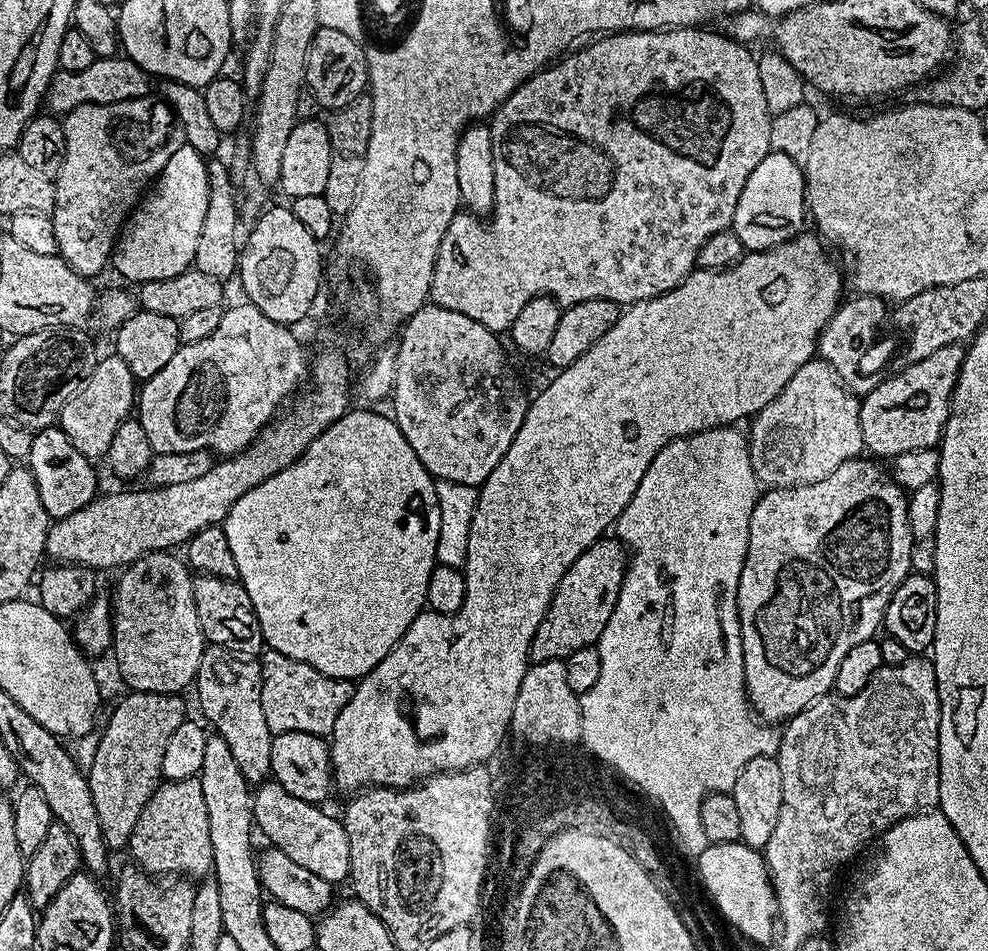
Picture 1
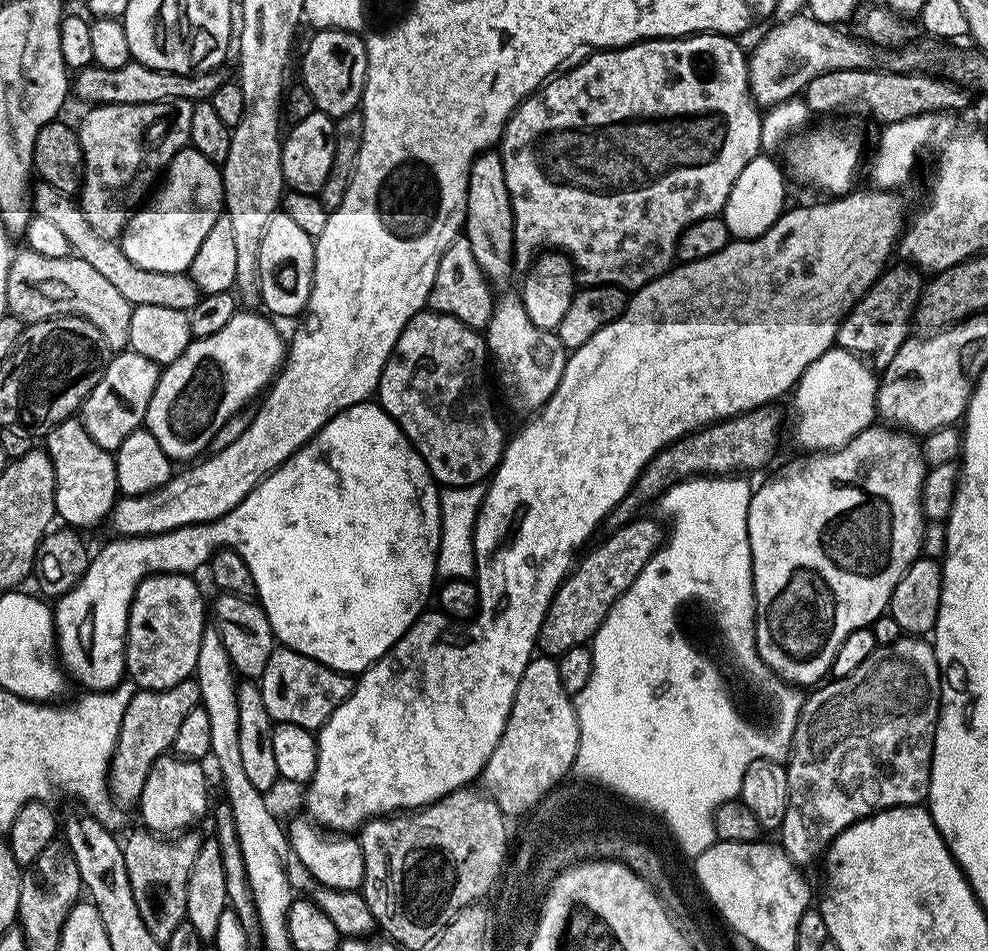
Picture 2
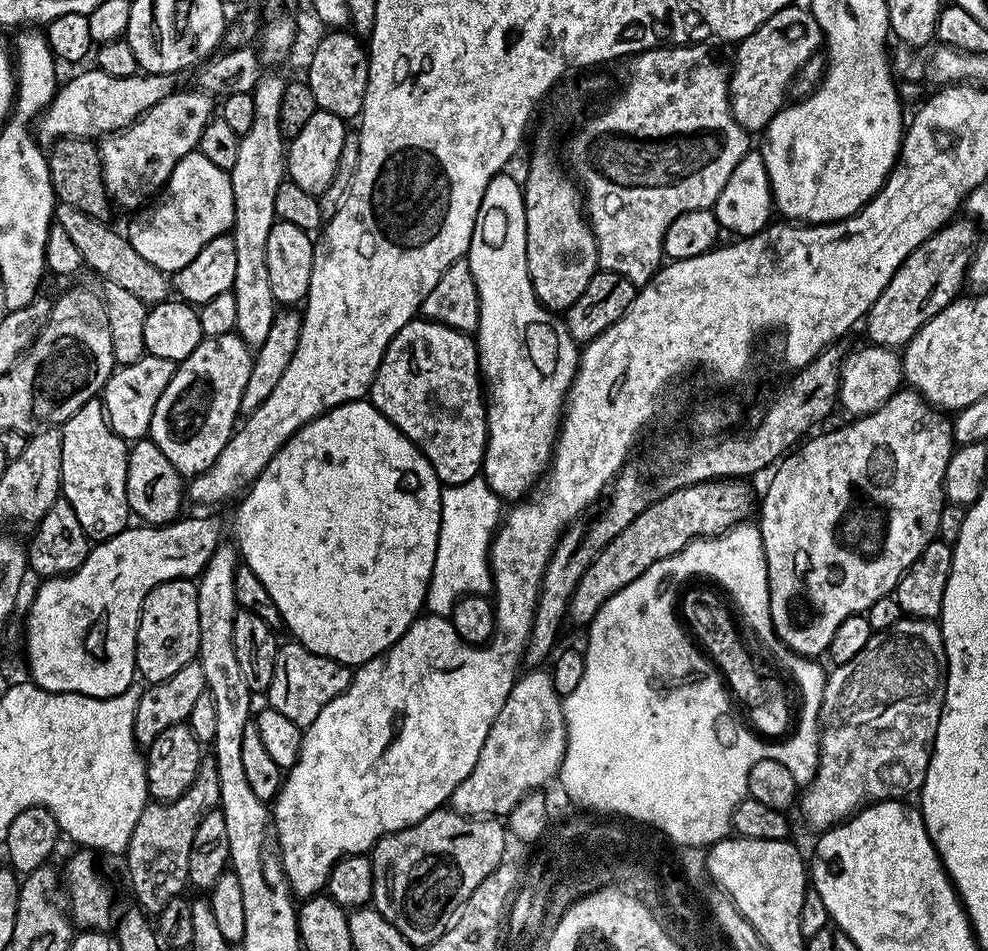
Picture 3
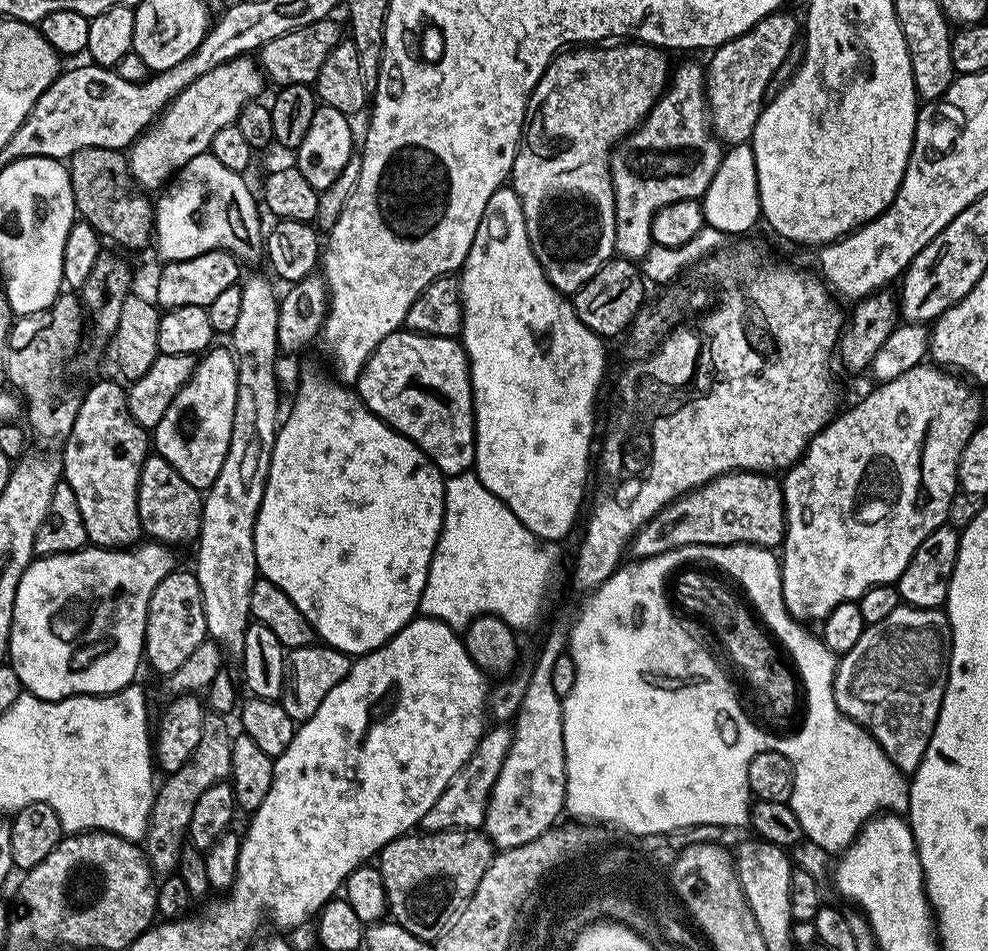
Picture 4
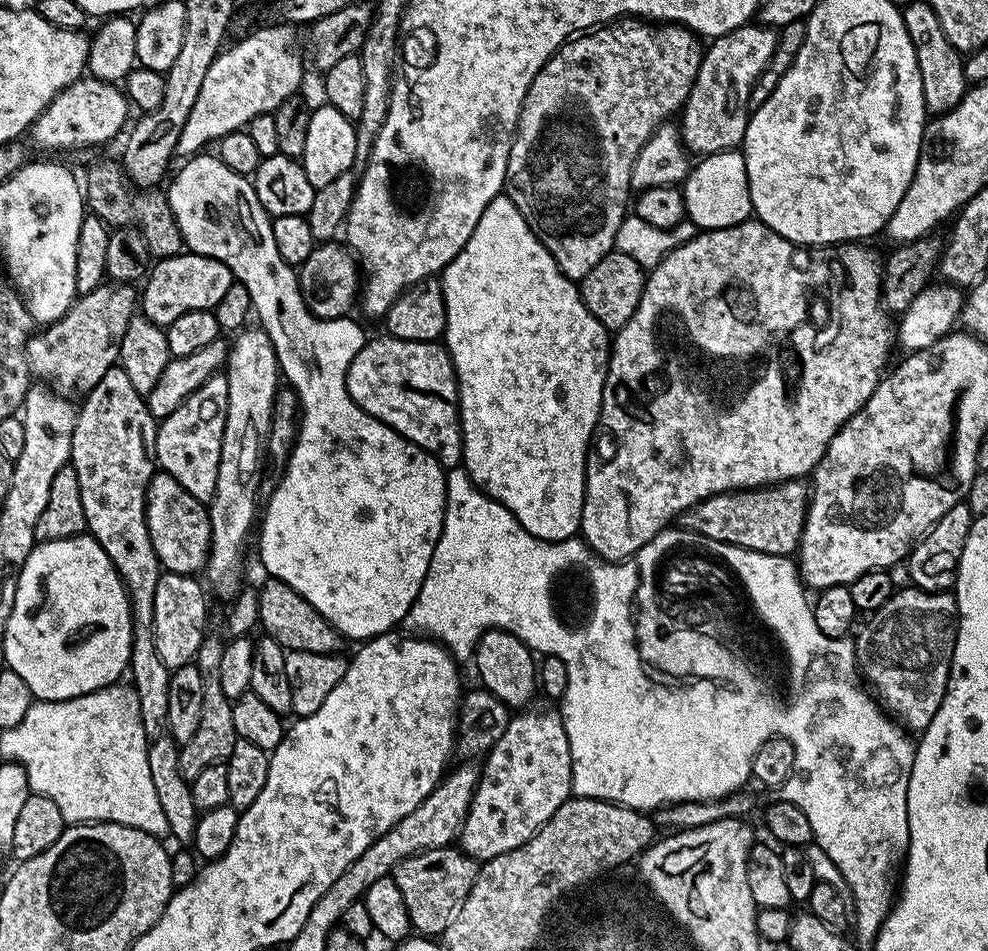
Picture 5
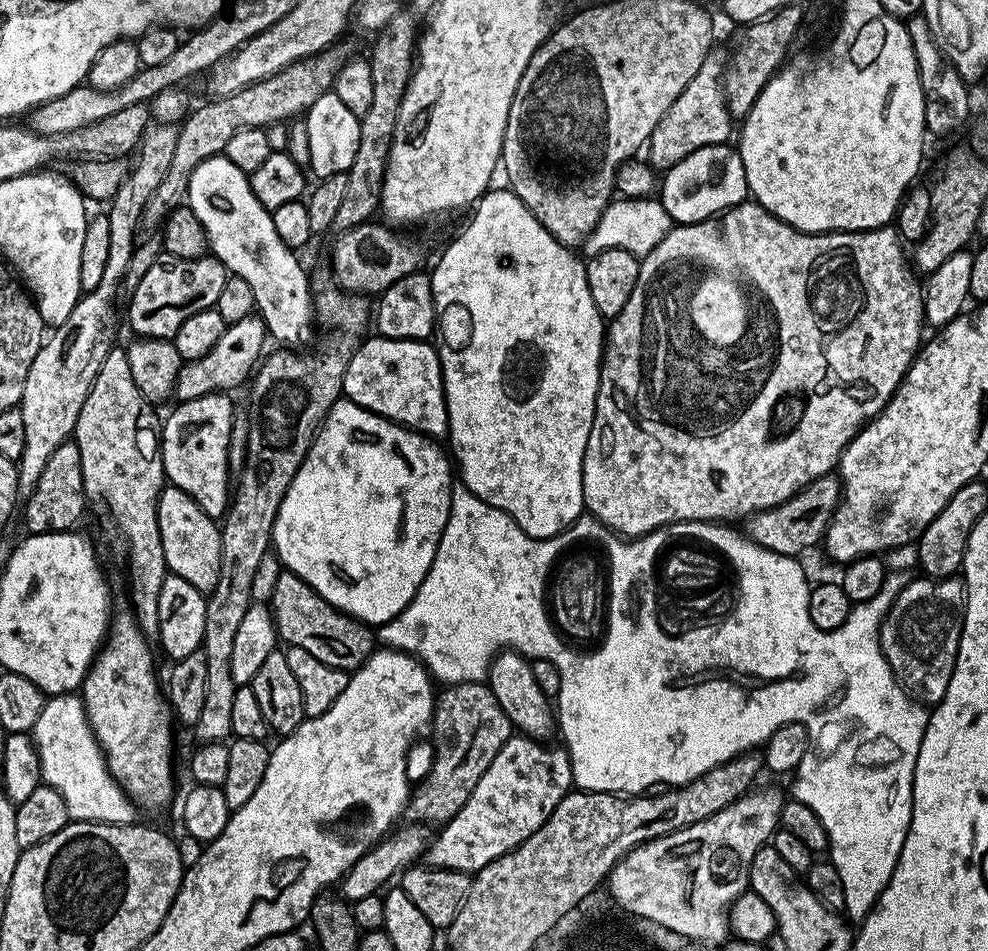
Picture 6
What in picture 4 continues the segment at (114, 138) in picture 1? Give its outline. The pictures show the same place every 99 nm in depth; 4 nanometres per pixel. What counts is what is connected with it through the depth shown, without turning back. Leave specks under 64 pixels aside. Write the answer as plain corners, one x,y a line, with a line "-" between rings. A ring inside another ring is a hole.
251,55
236,57
191,82
160,113
154,127
127,149
128,172
133,181
144,190
163,189
190,158
205,155
211,149
218,130
237,123
240,111
260,96
264,84
266,77

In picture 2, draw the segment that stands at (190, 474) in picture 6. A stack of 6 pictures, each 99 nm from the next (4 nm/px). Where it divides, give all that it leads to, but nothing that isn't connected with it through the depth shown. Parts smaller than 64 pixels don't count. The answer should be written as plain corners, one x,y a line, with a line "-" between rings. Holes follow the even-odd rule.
238,310
234,318
230,318
230,322
222,326
222,330
218,330
218,334
210,334
210,338
201,340
193,339
188,349
173,364
167,365
161,371
160,381
154,390
154,398
150,398
144,424
148,431
154,434
154,438
158,438
158,446
162,446
164,453
173,461
188,459
191,461
199,457
201,455
199,452
203,453
207,449
214,434
222,430
224,423
236,412
245,411
249,407
248,403
252,399
255,401
283,368
286,359
285,337
284,340
280,337
279,330
271,324
273,321
267,315
259,316
252,311
256,310

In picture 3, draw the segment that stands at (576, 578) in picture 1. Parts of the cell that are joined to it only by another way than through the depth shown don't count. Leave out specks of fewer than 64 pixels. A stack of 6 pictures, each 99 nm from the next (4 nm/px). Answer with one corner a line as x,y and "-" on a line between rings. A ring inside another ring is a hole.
747,479
707,480
694,486
686,486
666,494
661,500
654,500
618,538
614,538
594,558
594,562
582,574
578,586
568,603
569,621
587,626
598,614
598,610
618,590
628,588
654,562
678,554
692,540
715,538
724,535
736,525
745,523
753,515
752,488

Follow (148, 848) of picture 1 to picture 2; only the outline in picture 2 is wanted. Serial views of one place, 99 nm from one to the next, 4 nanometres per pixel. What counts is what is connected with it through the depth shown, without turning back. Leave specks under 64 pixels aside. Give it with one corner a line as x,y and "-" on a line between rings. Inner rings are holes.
165,754
157,758
154,766
150,766
150,774
146,774
146,786
142,786
142,794
138,811
144,819
143,827
165,838
183,834
196,824
208,812
208,776
204,773
205,765
199,760
181,760
175,754

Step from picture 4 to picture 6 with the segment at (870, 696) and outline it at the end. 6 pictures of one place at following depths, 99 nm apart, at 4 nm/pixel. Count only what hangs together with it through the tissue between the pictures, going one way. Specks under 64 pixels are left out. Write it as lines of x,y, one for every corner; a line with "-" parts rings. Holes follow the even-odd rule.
931,578
909,579
904,588
893,600
890,610
884,615
880,627
880,645
882,654
895,674
896,679
917,701
928,706
940,703
946,694
946,686
950,686
950,678
954,674
958,646
964,629
964,605
966,603
966,589
963,579
949,578
947,580
933,580

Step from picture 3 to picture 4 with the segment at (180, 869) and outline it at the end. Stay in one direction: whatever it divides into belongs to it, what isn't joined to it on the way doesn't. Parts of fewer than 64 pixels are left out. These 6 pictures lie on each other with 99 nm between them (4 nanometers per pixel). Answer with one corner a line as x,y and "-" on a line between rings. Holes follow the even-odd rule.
205,715
202,722
202,738
199,740
194,754
190,754
190,762
186,762
186,766
182,766
182,770
167,773
163,777
164,785
161,788
159,785
155,789
146,837
146,855
153,873
172,874
177,871
180,863
180,850
186,843
186,833
198,798
210,786
231,777
234,736
233,733
228,733
228,722
222,716

